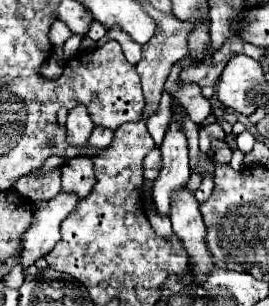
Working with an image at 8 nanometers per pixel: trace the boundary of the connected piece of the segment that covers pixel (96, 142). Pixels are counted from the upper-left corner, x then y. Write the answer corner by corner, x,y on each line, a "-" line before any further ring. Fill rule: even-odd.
94,127
94,131
92,131
86,147
92,149
92,151
100,151
102,147
106,147
106,143
110,143
112,135
114,133
110,129
106,129
106,127

